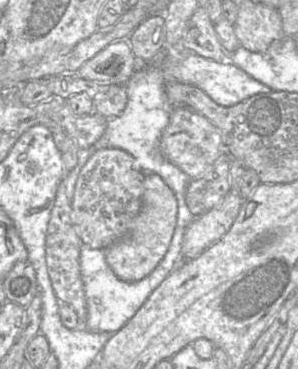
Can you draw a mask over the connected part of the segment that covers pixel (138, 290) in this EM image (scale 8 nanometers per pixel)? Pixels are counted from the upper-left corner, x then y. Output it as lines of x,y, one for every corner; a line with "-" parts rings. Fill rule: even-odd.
82,244
80,248
79,263
87,306
85,329
90,332
116,333
119,331
176,268
175,263
169,263
169,259
162,259
155,269
142,280
124,282
113,273
107,264
104,250
94,249
86,244

